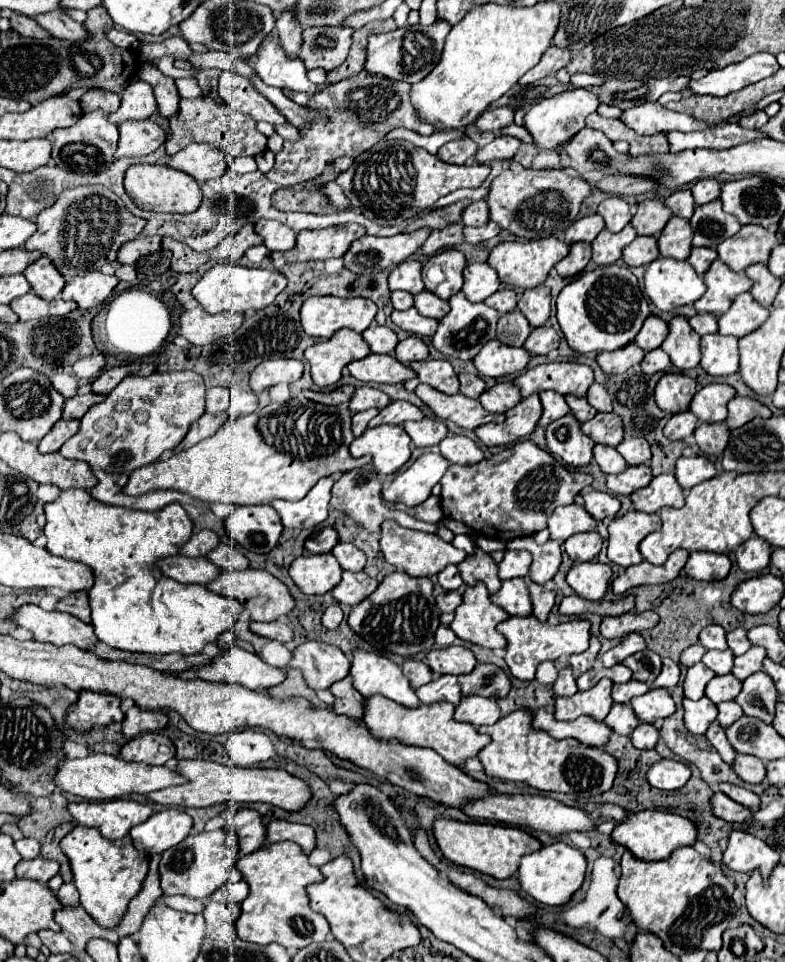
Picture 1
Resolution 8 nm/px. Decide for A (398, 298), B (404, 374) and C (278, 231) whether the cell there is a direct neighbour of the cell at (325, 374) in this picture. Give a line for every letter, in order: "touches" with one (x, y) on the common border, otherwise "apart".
A: apart
B: touches (358, 359)
C: apart

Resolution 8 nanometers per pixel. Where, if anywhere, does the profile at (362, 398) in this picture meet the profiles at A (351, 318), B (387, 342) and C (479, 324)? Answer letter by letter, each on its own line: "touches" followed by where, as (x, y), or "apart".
A: apart
B: apart
C: apart

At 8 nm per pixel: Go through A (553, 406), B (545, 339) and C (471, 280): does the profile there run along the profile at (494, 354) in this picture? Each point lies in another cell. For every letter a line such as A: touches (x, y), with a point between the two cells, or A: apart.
A: apart
B: touches (526, 350)
C: apart

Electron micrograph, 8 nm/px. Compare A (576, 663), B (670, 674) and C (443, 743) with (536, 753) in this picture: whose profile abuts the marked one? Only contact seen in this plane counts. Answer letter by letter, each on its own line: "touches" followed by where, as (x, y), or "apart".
A: apart
B: apart
C: touches (487, 743)

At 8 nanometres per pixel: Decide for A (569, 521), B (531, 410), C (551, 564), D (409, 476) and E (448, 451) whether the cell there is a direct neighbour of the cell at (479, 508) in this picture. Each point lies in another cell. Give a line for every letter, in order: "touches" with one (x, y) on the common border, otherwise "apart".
A: touches (554, 510)
B: touches (514, 442)
C: touches (519, 536)
D: touches (444, 473)
E: touches (467, 464)

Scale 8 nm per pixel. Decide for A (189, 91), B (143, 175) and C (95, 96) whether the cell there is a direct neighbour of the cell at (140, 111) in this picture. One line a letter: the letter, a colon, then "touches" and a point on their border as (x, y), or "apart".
A: apart
B: apart
C: touches (118, 106)

